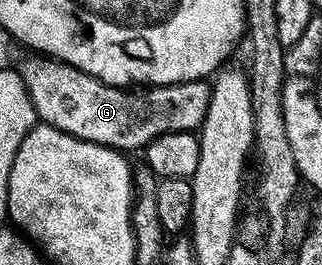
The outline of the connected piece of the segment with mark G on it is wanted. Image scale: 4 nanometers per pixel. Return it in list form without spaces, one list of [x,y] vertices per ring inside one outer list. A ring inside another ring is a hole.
[[[29,54],[29,57],[19,65],[19,71],[40,123],[49,124],[55,130],[63,130],[63,134],[71,134],[83,142],[95,142],[108,148],[118,149],[125,154],[130,154],[129,152],[135,151],[136,148],[138,150],[148,148],[151,142],[155,142],[155,138],[163,134],[196,133],[209,109],[211,84],[208,79],[188,80],[182,84],[159,84],[146,87],[144,90],[130,90],[117,88],[75,66],[64,64],[62,60],[46,58],[41,54]]]

